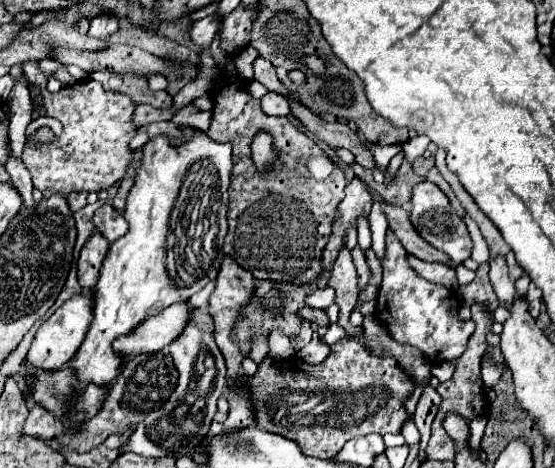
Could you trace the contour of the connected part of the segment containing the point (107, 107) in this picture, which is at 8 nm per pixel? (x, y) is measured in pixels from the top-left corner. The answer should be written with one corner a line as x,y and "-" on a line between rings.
27,60
23,62
23,72
29,80
29,88
37,88
41,92
41,106
33,104
33,118
39,116
51,116
57,118
63,124
63,132
59,136
53,136
49,142
35,142
33,138
25,140
25,150
21,160
29,168
33,176
33,186
43,192
43,196
51,194
71,194
71,192
99,192
115,186
127,172
127,168
133,164
133,150
129,148
131,138
137,132
137,124
133,122
133,112
135,112
135,102
121,92
109,92
103,90
103,86
91,78
79,80
71,86
63,86
57,94
51,94
45,88
45,74
39,70
37,60

